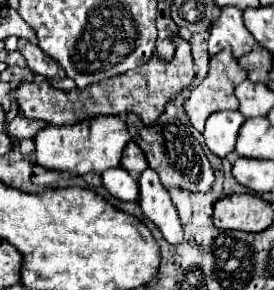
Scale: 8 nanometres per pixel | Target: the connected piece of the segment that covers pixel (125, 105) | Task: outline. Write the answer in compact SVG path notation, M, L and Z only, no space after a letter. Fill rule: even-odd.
M175 38L175 56L171 62L161 62L157 56L153 56L141 70L131 70L129 74L123 74L121 78L109 78L109 82L101 82L97 86L89 86L89 90L71 90L63 92L53 88L49 82L23 82L17 92L17 104L19 112L25 118L43 120L53 126L71 126L95 116L121 116L121 114L135 114L143 120L145 126L153 126L157 118L165 112L165 104L173 100L173 96L181 90L185 90L195 78L193 72L193 58L191 58L191 46L183 38Z

